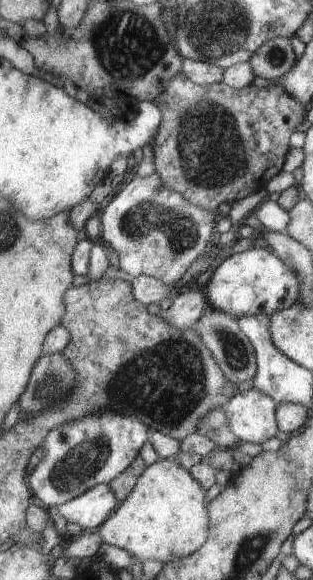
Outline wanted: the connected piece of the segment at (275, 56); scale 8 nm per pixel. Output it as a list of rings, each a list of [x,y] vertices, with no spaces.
[[[275,37],[259,48],[249,62],[255,76],[275,80],[292,70],[291,66],[295,64],[295,52],[289,39]]]

